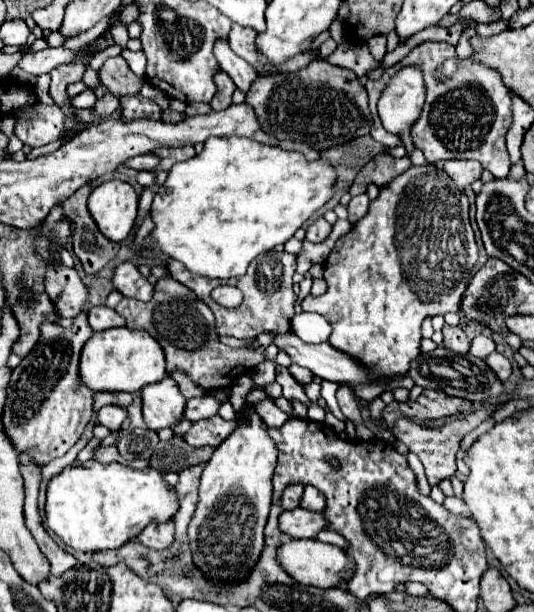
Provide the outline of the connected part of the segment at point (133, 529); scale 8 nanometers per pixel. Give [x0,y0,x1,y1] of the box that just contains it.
[47,463,179,551]

